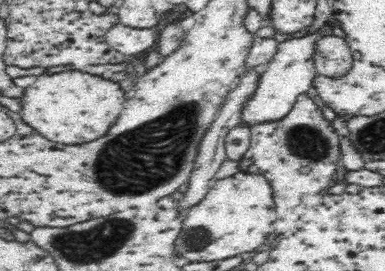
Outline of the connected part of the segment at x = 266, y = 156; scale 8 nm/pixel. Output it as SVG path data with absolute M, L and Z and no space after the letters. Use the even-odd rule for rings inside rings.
M302 94L286 116L255 124L251 128L251 147L239 160L240 171L260 174L272 184L276 210L282 222L306 196L318 194L322 188L330 186L330 180L338 170L341 137L314 101L308 94Z

